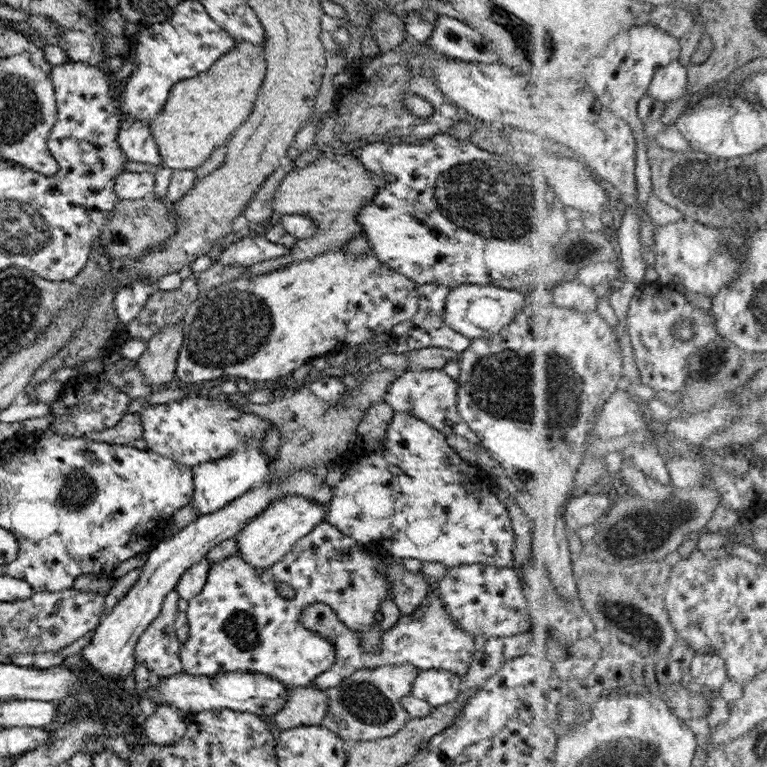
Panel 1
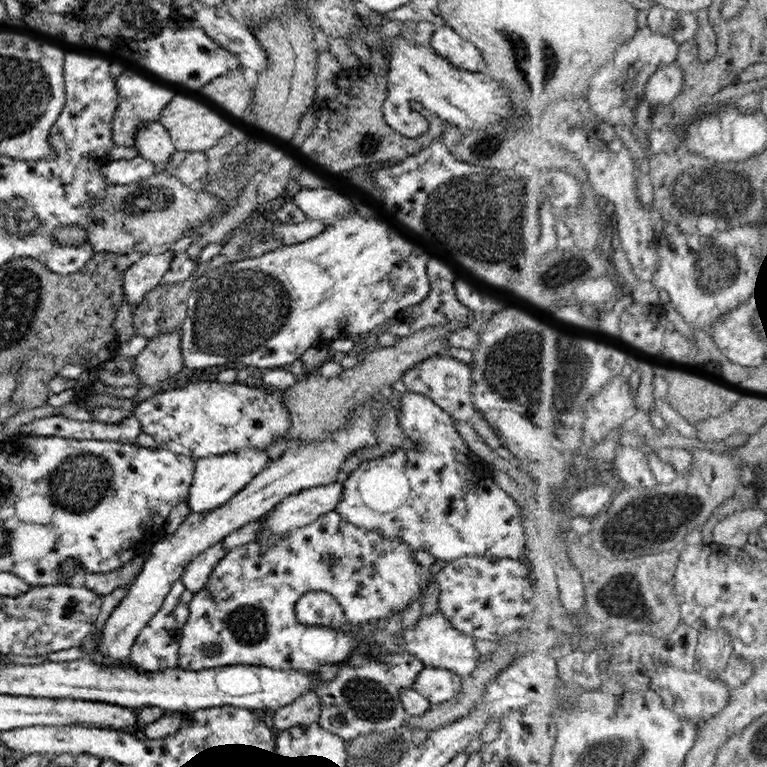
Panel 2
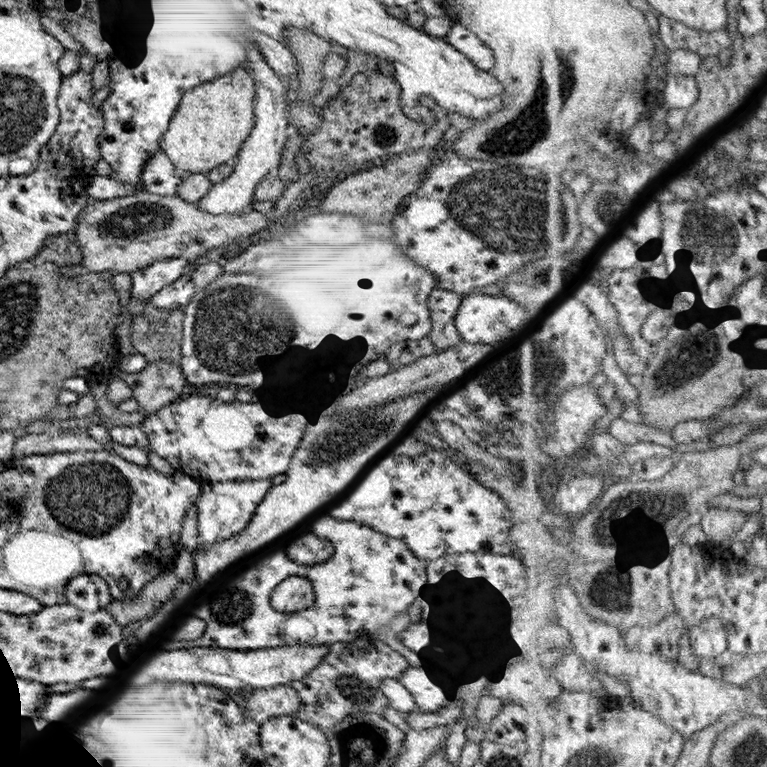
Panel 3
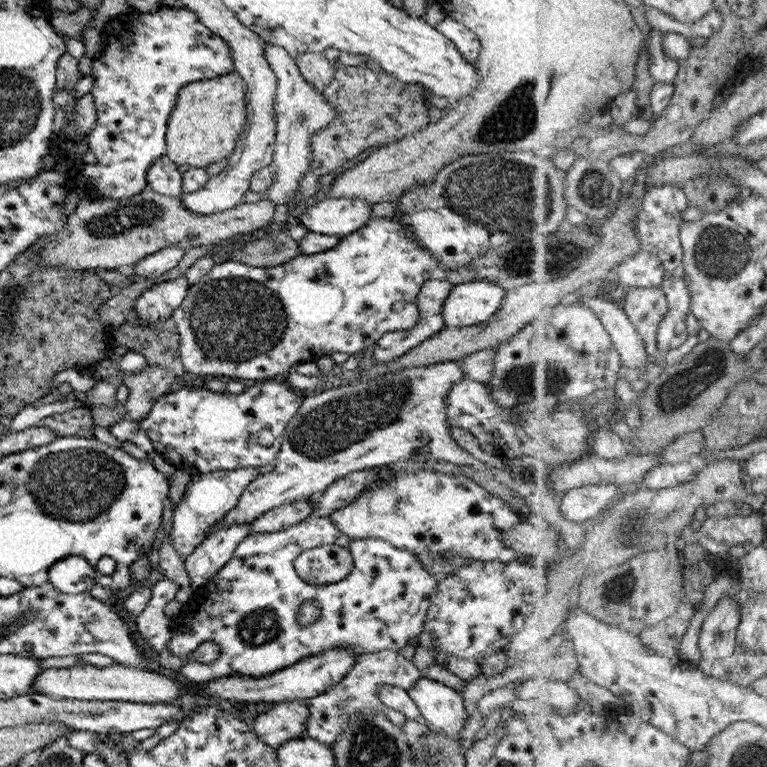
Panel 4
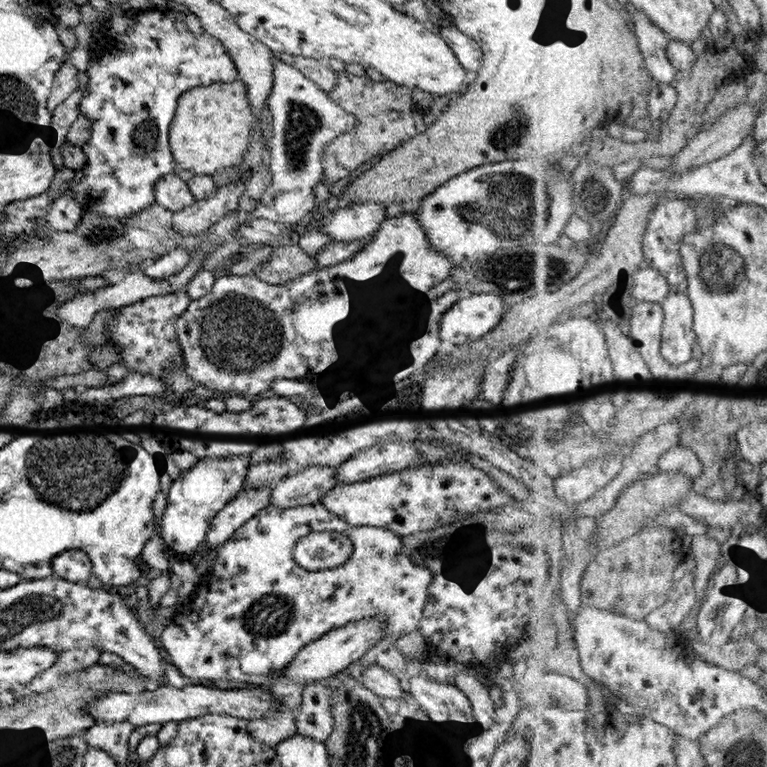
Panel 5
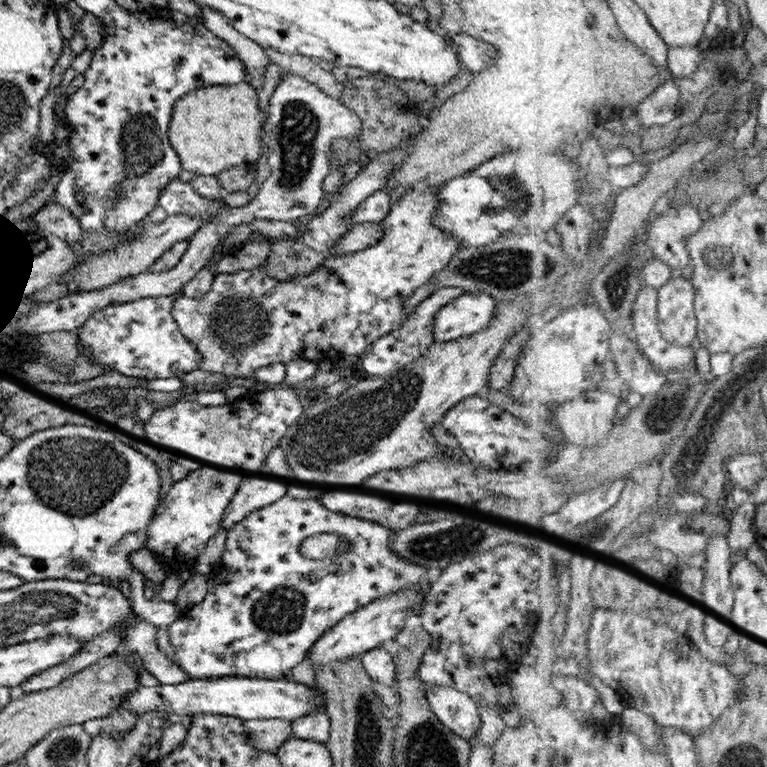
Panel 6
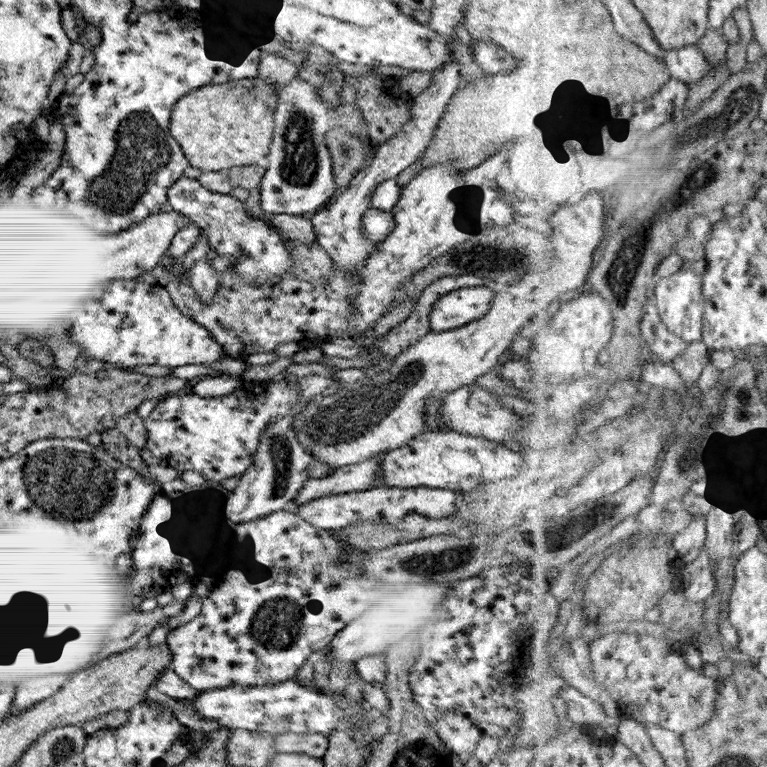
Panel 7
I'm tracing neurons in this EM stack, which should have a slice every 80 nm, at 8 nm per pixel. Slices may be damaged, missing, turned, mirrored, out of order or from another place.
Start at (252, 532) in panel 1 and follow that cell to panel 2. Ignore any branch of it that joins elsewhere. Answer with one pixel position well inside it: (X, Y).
(296, 510)

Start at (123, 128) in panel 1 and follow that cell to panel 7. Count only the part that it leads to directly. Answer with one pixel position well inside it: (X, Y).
(258, 252)

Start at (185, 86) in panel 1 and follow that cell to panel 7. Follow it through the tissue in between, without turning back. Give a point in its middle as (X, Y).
(225, 125)

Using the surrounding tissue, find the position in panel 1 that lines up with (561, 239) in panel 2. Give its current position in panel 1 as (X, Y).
(570, 221)

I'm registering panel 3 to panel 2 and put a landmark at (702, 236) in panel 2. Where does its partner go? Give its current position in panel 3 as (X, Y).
(693, 204)

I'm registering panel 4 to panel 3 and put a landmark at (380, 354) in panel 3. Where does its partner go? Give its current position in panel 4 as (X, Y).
(370, 343)

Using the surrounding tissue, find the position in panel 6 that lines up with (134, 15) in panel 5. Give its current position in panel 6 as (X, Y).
(133, 13)

